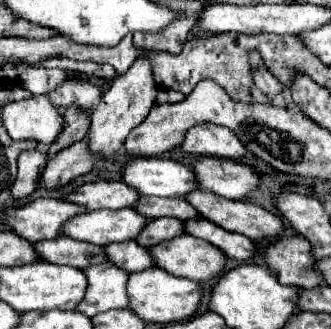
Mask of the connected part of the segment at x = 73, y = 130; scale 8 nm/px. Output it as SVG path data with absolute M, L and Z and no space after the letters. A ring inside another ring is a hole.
M68 108L64 112L64 128L62 128L60 136L54 140L54 144L50 144L48 156L52 158L60 150L68 148L70 144L80 142L88 134L88 128L90 128L90 118L84 112L76 110L76 108Z

